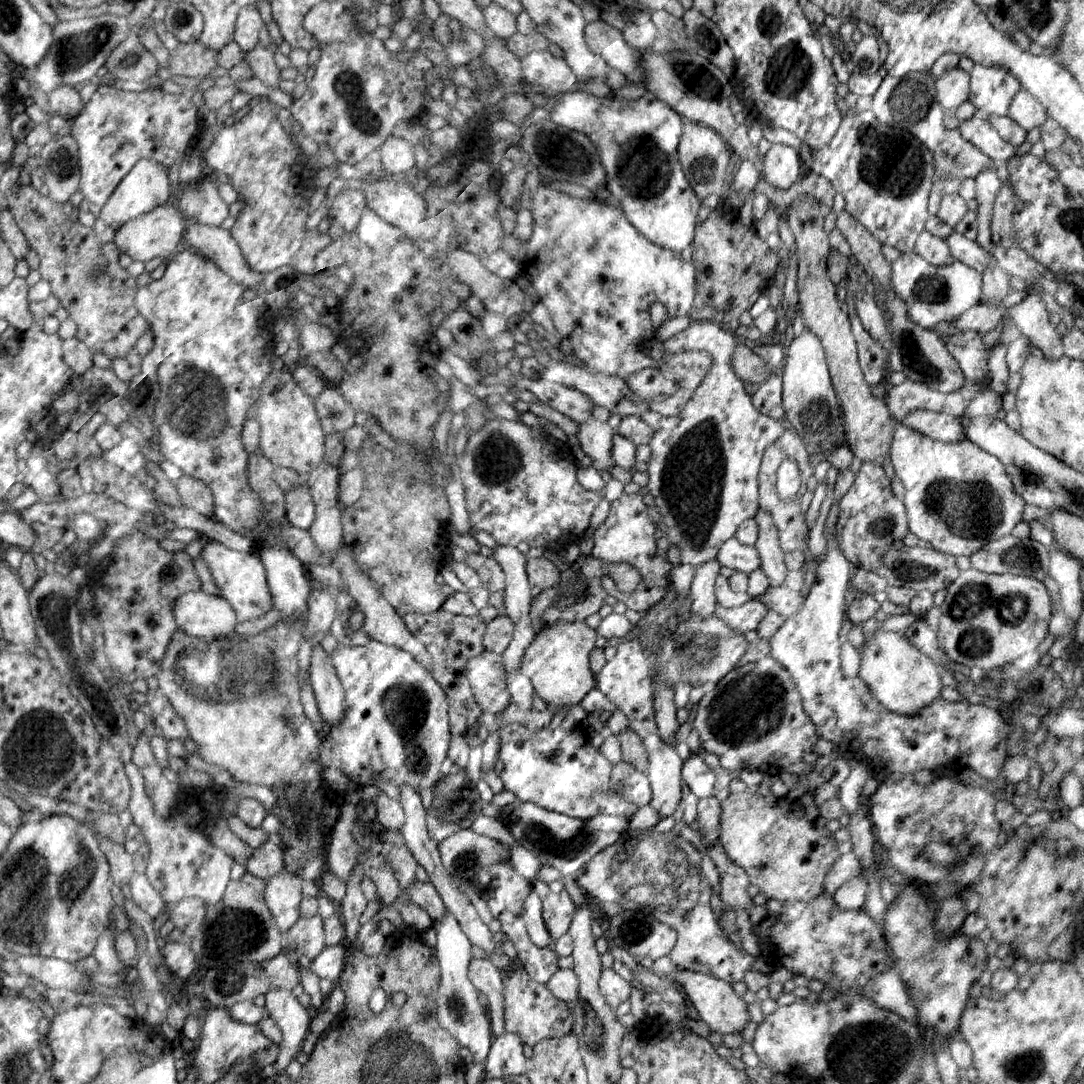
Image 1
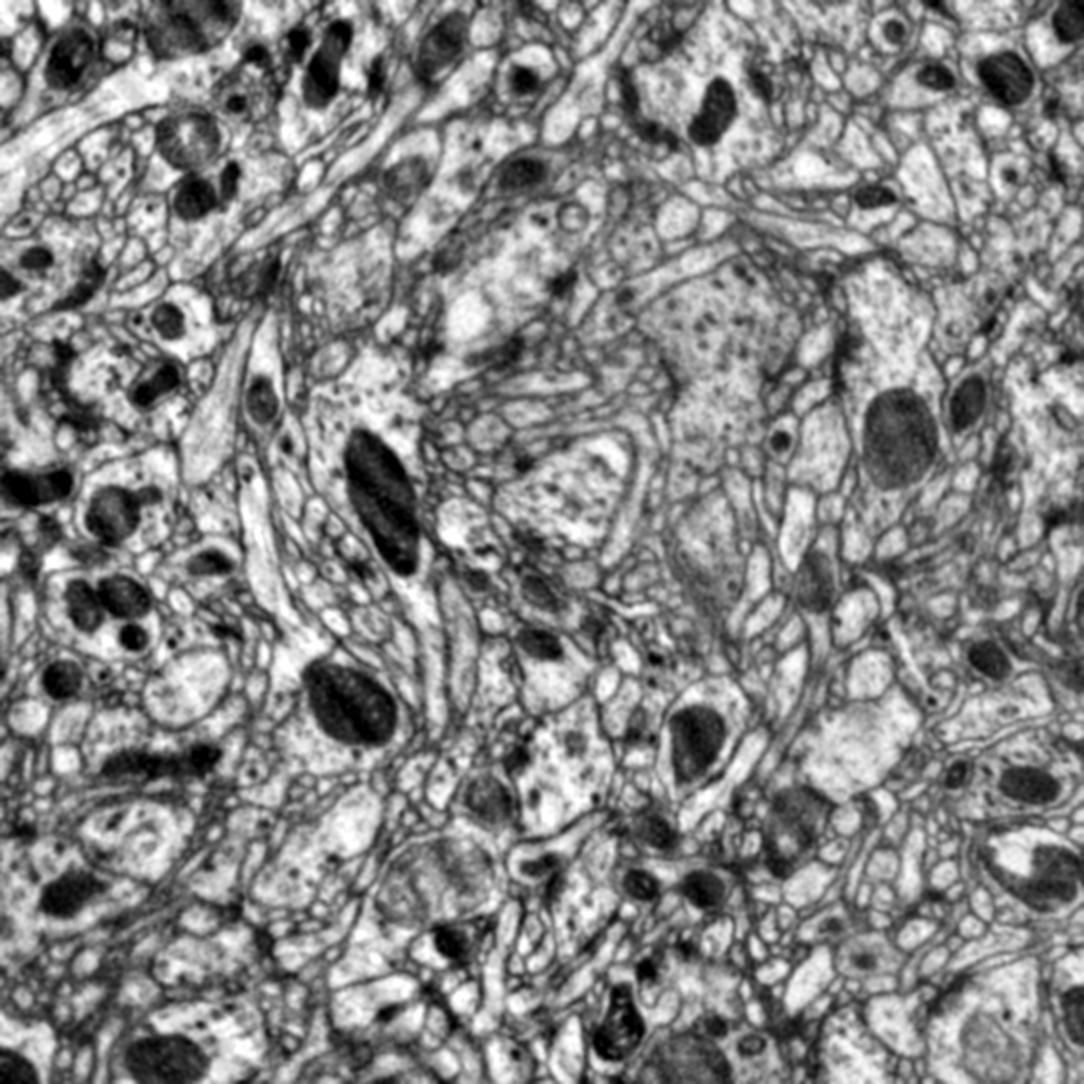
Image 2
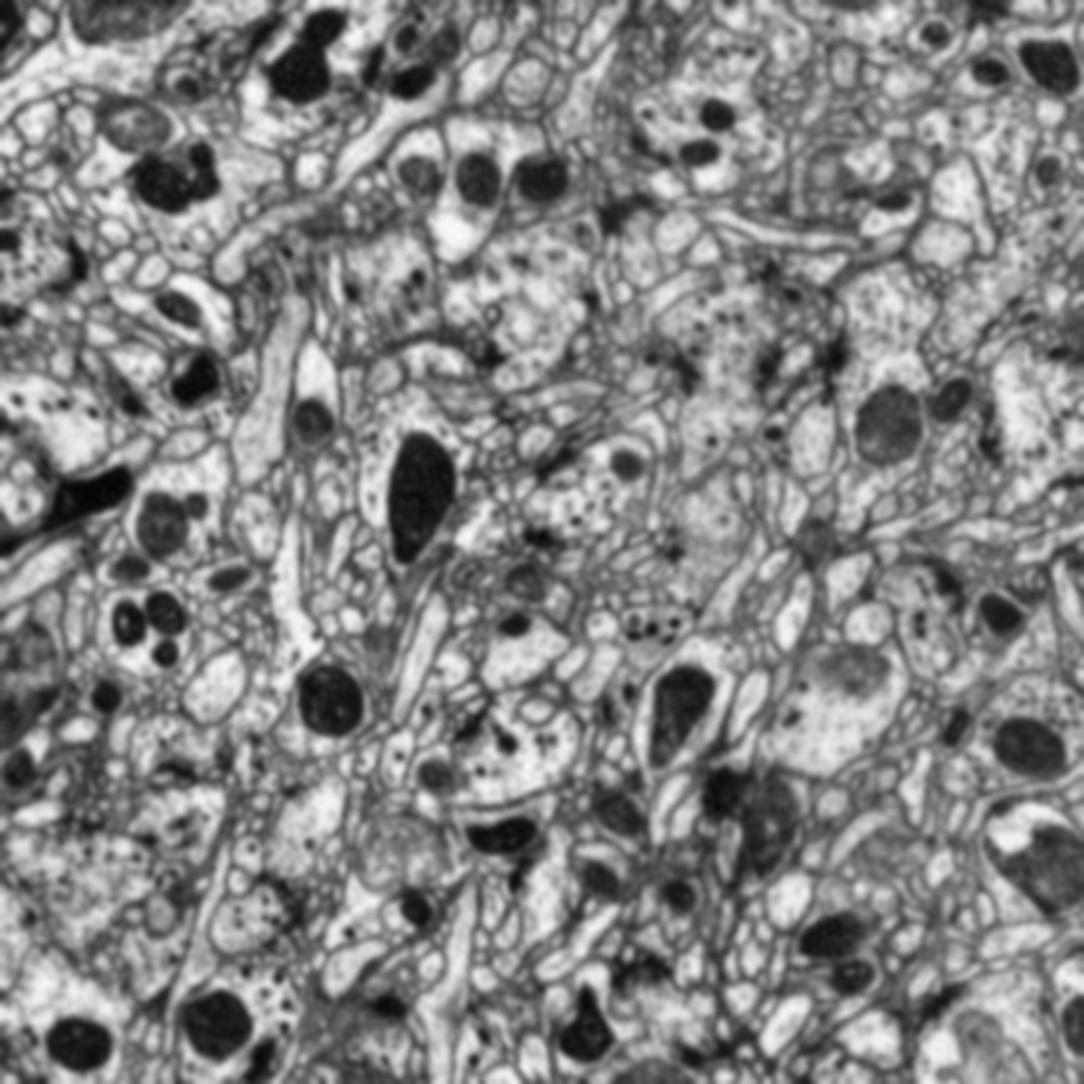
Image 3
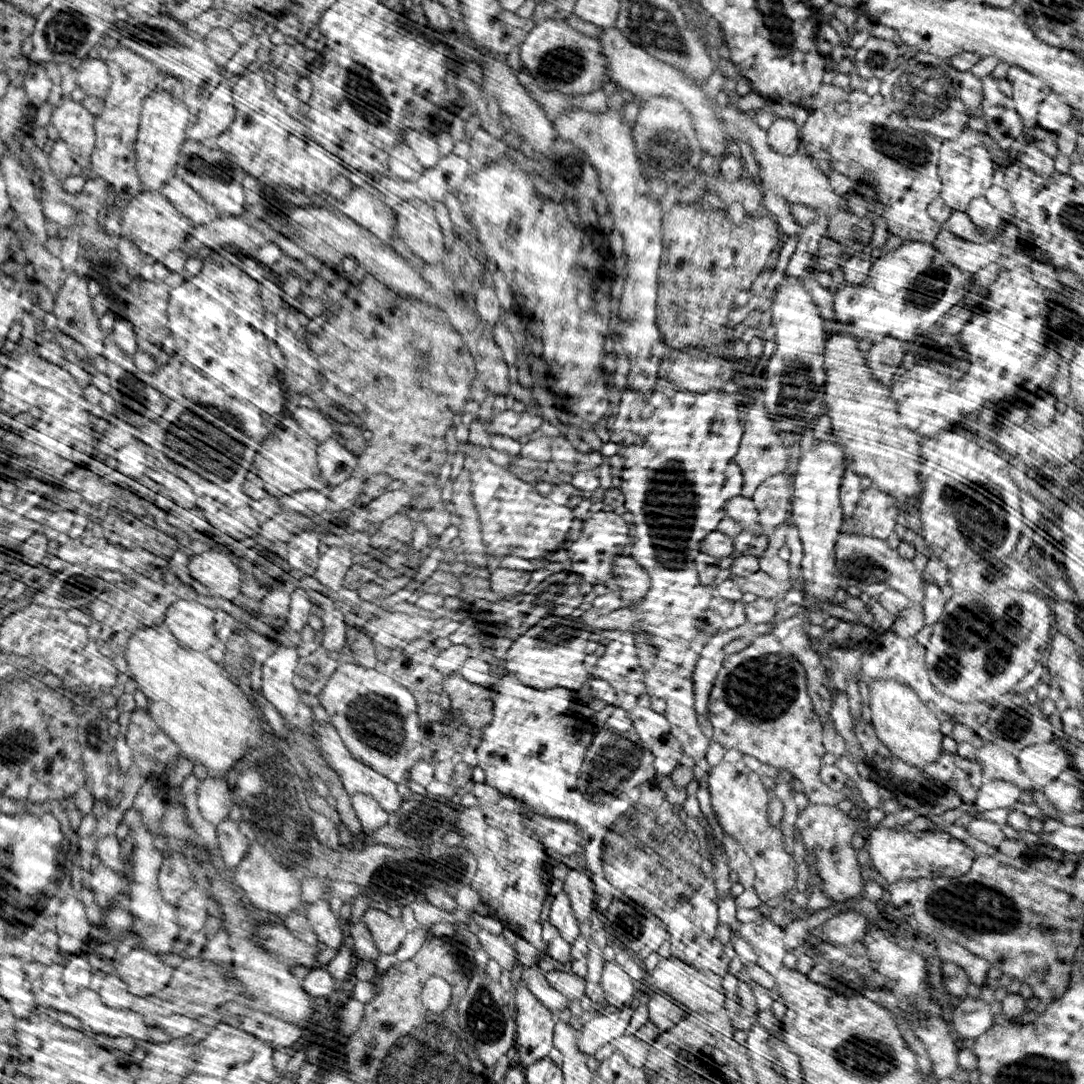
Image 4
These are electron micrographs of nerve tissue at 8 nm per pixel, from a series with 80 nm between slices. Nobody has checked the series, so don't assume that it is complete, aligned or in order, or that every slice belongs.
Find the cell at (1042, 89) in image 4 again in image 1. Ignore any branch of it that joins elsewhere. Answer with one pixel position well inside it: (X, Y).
(990, 88)

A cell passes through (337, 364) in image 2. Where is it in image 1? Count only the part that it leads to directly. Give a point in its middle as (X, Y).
(750, 368)

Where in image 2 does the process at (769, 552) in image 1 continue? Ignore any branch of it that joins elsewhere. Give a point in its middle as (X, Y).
(316, 508)

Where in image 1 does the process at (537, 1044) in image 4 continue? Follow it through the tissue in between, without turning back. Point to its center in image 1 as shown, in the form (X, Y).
(507, 1058)

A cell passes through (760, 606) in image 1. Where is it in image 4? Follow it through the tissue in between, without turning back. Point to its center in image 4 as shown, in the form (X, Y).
(726, 614)

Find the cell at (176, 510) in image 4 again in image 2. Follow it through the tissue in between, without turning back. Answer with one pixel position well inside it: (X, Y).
(895, 543)

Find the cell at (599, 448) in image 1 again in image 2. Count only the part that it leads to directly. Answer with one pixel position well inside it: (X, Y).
(486, 433)

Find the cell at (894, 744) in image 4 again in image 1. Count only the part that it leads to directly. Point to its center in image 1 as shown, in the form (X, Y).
(904, 680)

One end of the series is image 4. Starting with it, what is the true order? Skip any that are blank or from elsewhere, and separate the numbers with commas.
4, 2, 3, 1

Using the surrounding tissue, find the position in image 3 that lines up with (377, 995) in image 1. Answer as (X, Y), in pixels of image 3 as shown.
(680, 1036)

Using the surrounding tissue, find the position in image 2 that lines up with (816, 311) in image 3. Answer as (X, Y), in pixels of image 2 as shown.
(817, 307)

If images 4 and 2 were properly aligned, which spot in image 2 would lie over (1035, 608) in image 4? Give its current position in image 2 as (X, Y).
(54, 579)

